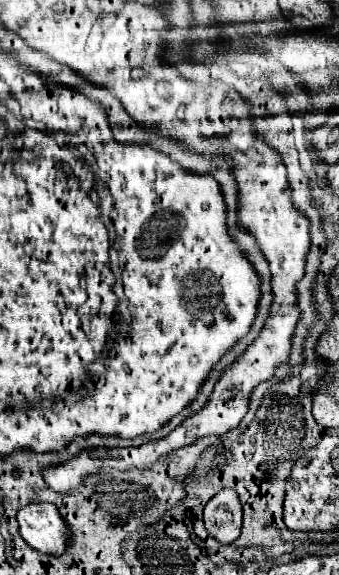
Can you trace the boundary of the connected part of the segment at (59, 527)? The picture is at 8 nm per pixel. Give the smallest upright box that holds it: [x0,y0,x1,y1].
[17,503,69,555]

